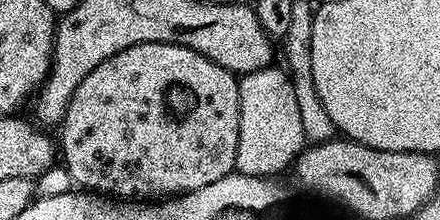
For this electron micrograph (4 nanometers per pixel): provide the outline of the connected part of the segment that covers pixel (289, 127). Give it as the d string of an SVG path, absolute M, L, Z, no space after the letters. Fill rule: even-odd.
M270 67L251 71L238 80L239 87L239 151L235 151L235 170L252 177L276 178L276 173L287 169L307 145L303 135L303 123L299 116L299 102L295 99L295 87L284 68Z

